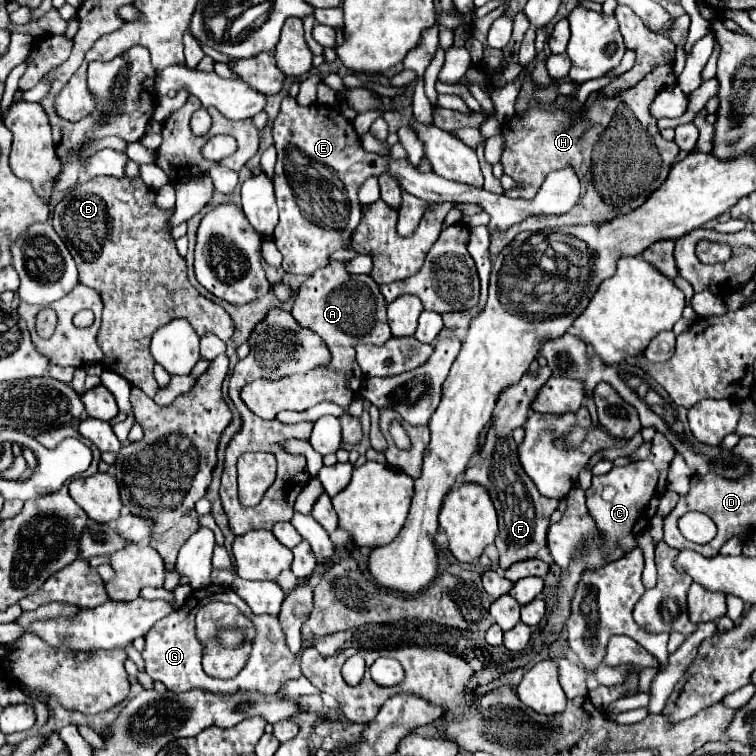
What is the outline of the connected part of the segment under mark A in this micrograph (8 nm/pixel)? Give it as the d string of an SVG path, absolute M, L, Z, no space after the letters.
M331 262L329 266L317 270L297 292L293 318L299 326L313 330L331 352L331 362L327 368L309 370L305 374L291 374L279 380L259 378L249 382L241 398L247 408L259 418L275 418L281 410L307 410L323 400L337 402L347 410L351 400L359 394L363 384L363 374L355 362L355 346L357 344L383 344L389 340L389 324L387 324L387 304L379 292L379 284L369 276L347 274L343 262Z

